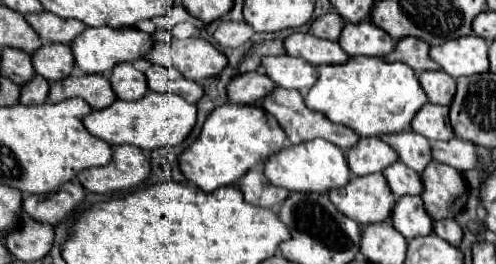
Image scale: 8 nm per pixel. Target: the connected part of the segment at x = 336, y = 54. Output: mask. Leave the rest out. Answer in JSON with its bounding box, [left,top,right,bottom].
[283,32,349,66]

